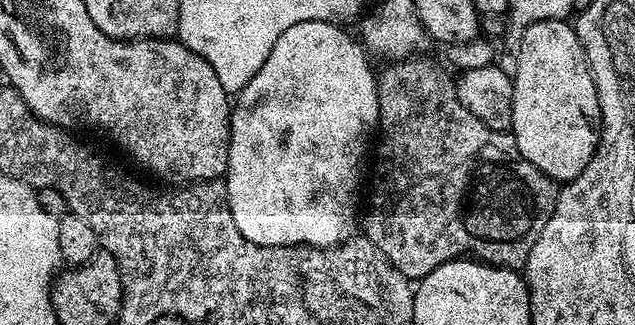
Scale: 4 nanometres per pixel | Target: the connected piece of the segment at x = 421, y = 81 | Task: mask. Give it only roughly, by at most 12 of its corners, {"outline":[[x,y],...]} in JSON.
{"outline":[[417,57],[377,74],[371,242],[522,271],[560,187]]}

